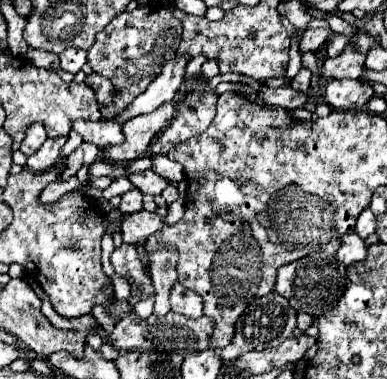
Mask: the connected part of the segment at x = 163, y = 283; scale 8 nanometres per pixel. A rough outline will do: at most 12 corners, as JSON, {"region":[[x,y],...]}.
{"region":[[160,246],[150,258],[156,288],[154,314],[170,312],[168,294],[176,282],[176,252]]}

